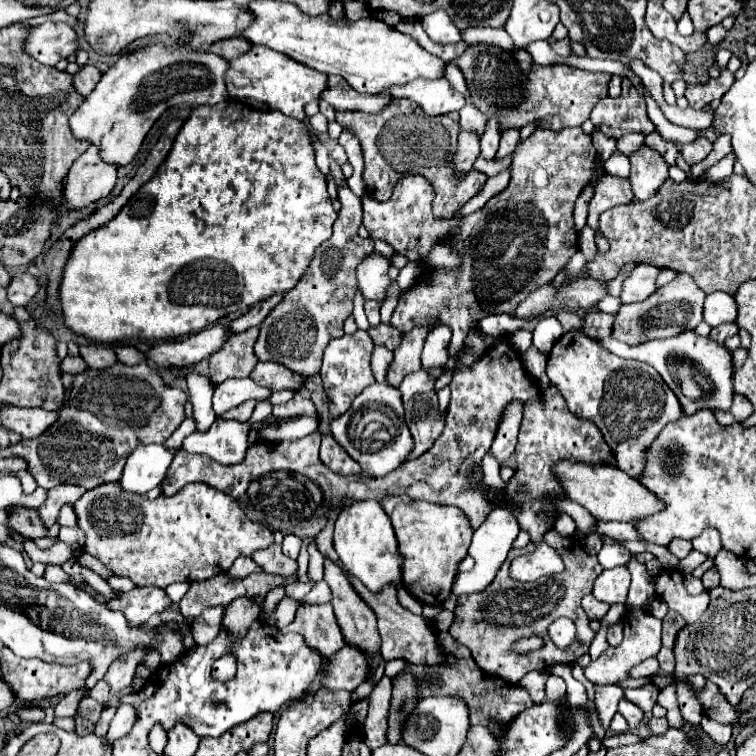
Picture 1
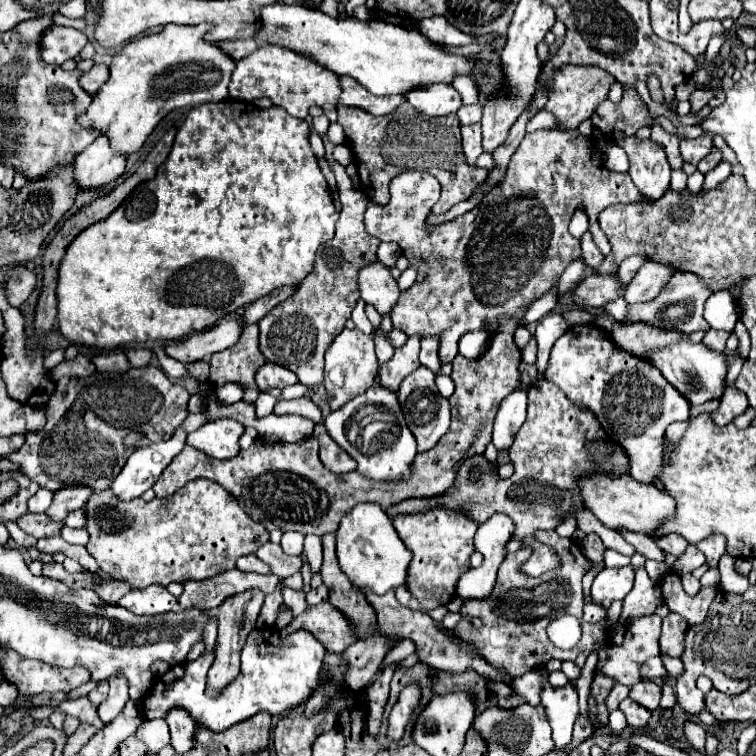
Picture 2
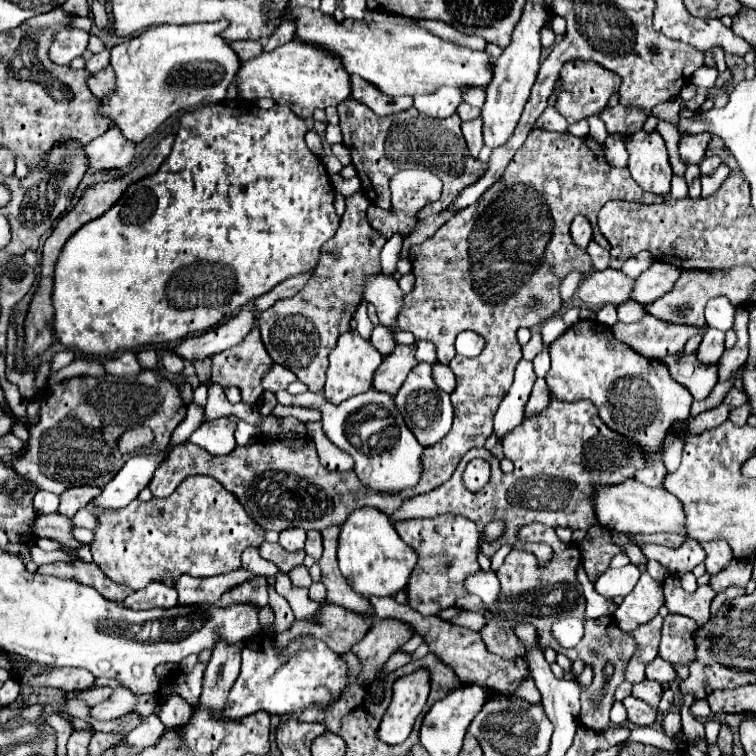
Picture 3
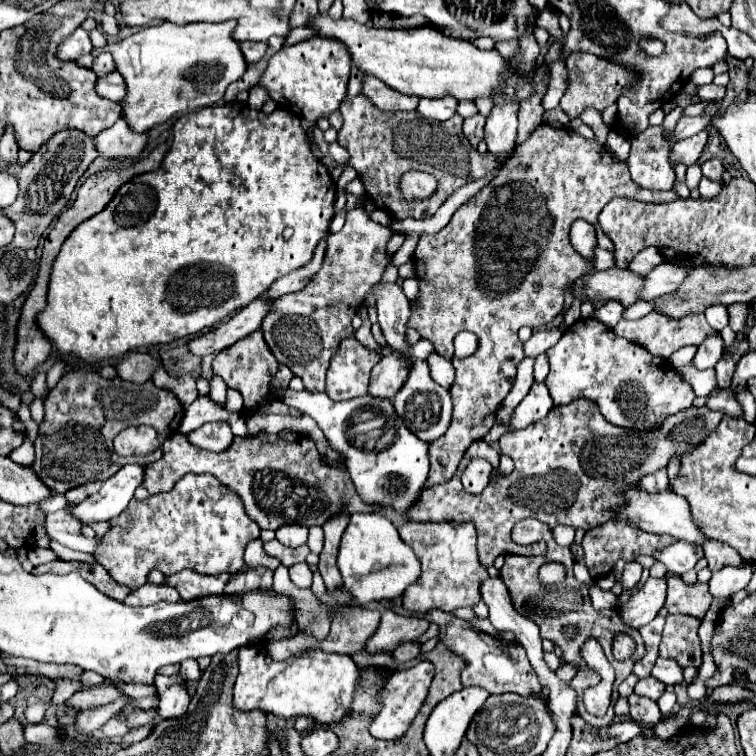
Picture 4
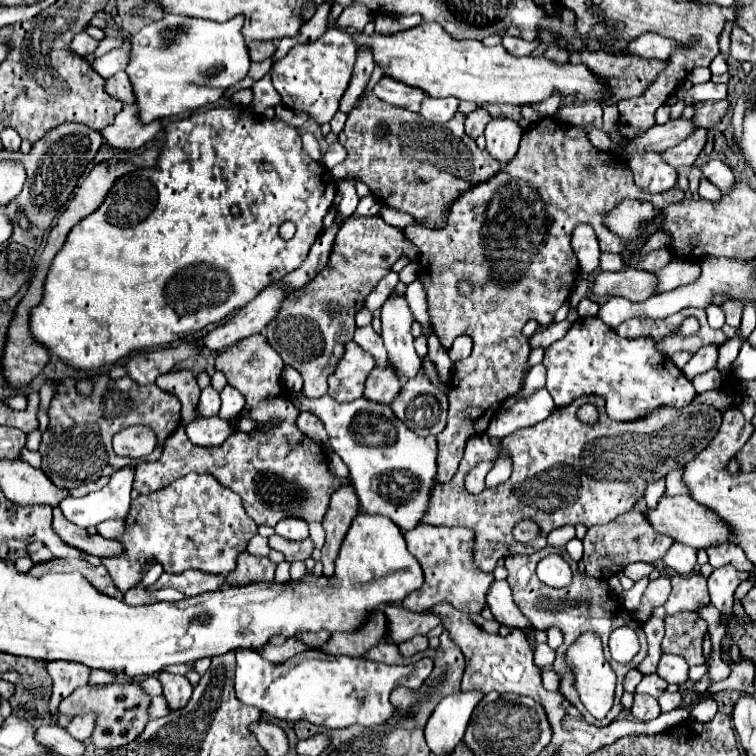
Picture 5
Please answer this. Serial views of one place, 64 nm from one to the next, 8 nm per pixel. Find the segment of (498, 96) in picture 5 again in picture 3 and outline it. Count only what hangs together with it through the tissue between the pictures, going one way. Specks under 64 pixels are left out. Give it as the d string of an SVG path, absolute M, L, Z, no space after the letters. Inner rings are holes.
M288 8L284 14L298 20L296 40L320 44L322 48L336 52L346 72L362 76L388 96L432 94L442 86L454 86L460 92L468 88L486 90L494 76L494 62L488 52L442 40L424 28L404 26L402 22L396 22L392 14L382 14L380 20L344 18L342 22L312 8Z

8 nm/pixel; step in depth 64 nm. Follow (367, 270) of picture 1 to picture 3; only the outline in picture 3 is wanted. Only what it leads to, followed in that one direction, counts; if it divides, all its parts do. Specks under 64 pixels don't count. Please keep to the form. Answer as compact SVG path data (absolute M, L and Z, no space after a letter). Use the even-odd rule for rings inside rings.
M384 274L368 278L368 284L364 288L364 300L376 306L380 324L390 328L390 332L394 334L398 314L404 308L404 292L400 290L398 282Z

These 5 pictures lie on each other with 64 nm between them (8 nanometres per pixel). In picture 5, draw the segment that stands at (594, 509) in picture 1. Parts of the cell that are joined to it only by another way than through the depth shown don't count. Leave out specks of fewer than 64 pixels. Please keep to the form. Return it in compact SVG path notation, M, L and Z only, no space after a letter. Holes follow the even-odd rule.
M662 496L658 502L658 508L652 512L646 512L648 520L652 520L652 524L656 524L658 532L668 534L670 538L674 538L680 544L692 546L692 548L710 548L710 546L718 546L718 544L732 544L732 528L728 528L728 524L716 516L716 512L712 512L712 508L706 508L702 504L698 504L696 500L692 500L692 496Z

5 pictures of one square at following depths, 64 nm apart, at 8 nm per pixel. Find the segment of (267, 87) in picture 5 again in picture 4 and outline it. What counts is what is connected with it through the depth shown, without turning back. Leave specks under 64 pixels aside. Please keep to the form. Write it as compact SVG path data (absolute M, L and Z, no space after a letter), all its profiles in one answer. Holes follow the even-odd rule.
M252 86L250 88L250 98L248 98L248 106L254 110L262 110L262 106L270 100L270 94L264 86Z

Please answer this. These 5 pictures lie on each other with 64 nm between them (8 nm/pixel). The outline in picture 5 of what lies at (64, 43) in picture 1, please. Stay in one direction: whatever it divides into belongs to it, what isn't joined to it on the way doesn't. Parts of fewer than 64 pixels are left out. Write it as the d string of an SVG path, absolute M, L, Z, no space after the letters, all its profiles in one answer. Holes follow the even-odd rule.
M80 32L80 34L72 40L72 48L74 48L74 52L80 54L80 56L92 54L92 52L98 48L98 44L100 44L100 40L92 38L92 36L86 34L86 32Z

